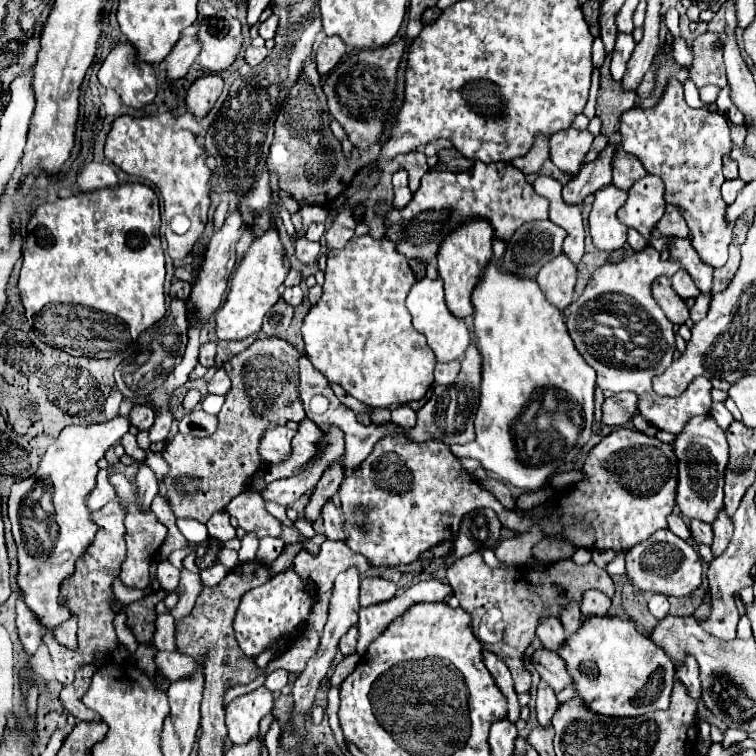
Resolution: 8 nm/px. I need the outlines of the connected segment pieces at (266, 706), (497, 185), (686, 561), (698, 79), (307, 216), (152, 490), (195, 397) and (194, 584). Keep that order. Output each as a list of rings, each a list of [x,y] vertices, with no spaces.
[[[266,686],[234,698],[226,706],[228,738],[234,744],[246,744],[252,736],[258,734],[260,720],[272,714],[272,708],[274,708],[274,698]]]
[[[474,162],[470,170],[460,174],[428,172],[422,176],[420,188],[410,204],[402,212],[392,210],[386,218],[386,236],[398,244],[398,252],[402,252],[406,258],[430,262],[438,252],[440,240],[456,226],[468,222],[472,216],[486,218],[496,230],[496,238],[510,242],[512,234],[524,222],[548,218],[548,200],[536,194],[534,186],[528,184],[524,174],[512,164]]]
[[[668,528],[654,532],[648,540],[626,552],[626,574],[638,590],[664,596],[690,596],[702,582],[702,566],[696,548]]]
[[[706,32],[694,40],[694,62],[690,66],[692,82],[702,88],[706,84],[722,86],[722,50],[714,50],[712,44],[720,38]]]
[[[306,206],[304,210],[300,210],[300,214],[302,214],[302,228],[290,238],[292,244],[306,234],[306,230],[308,230],[308,226],[310,226],[312,222],[318,222],[318,220],[320,220],[320,222],[326,222],[326,218],[328,218],[328,208],[324,208],[324,206]]]
[[[142,462],[140,468],[138,468],[138,474],[136,474],[136,478],[134,478],[134,484],[136,484],[138,494],[140,494],[142,510],[148,510],[152,498],[158,494],[158,480],[156,480],[154,472],[152,472],[144,462]]]
[[[195,389],[187,391],[182,406],[185,410],[188,412],[191,412],[192,410],[196,409],[197,406],[199,406],[199,403],[202,401],[201,394],[196,391]]]
[[[182,568],[182,576],[180,576],[180,584],[176,588],[178,594],[178,604],[170,610],[170,614],[174,616],[176,622],[184,620],[186,616],[190,616],[194,602],[198,598],[198,594],[202,592],[202,580],[198,574],[188,572],[186,568]]]

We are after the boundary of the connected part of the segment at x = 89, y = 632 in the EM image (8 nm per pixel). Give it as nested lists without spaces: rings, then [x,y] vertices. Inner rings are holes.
[[[112,500],[106,506],[102,506],[100,510],[92,512],[90,520],[98,526],[98,532],[96,532],[94,540],[90,542],[88,550],[76,560],[74,574],[62,582],[62,592],[60,592],[60,604],[66,606],[70,610],[70,614],[78,616],[78,646],[74,650],[66,648],[54,638],[52,630],[44,632],[44,644],[48,646],[48,650],[52,654],[56,680],[62,682],[64,686],[74,682],[74,674],[82,666],[94,664],[96,654],[110,654],[120,644],[116,630],[114,630],[116,612],[112,610],[112,606],[116,602],[116,596],[112,592],[112,582],[120,574],[120,564],[126,556],[124,524],[122,524],[124,508],[116,500]]]

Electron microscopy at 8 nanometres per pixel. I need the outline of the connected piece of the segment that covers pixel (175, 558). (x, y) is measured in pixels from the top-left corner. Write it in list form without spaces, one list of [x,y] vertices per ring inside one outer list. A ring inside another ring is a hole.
[[[190,544],[190,546],[184,548],[184,550],[174,550],[174,552],[168,556],[168,561],[174,564],[176,568],[182,568],[182,560],[184,560],[190,552],[194,552],[194,548],[196,548],[196,544]]]

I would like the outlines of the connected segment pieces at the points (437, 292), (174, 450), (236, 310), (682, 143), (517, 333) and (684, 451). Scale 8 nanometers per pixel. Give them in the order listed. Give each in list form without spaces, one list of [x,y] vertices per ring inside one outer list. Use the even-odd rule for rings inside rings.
[[[430,278],[418,280],[412,286],[412,290],[410,290],[408,298],[406,298],[406,308],[412,314],[414,328],[426,336],[428,346],[434,350],[438,362],[450,362],[450,360],[456,360],[456,358],[464,356],[466,348],[472,342],[472,336],[468,332],[466,322],[462,318],[454,316],[446,308],[446,304],[444,304],[444,290],[442,290],[442,280],[440,278],[436,278],[436,280],[430,280]]]
[[[260,336],[250,348],[246,348],[244,352],[236,354],[232,360],[222,364],[228,378],[232,380],[232,388],[224,396],[226,402],[222,410],[218,412],[218,430],[206,438],[194,438],[194,436],[186,436],[178,432],[174,440],[162,450],[162,458],[170,466],[162,482],[166,486],[168,502],[176,518],[194,518],[206,524],[212,514],[222,512],[234,496],[246,490],[246,484],[250,484],[250,476],[254,476],[254,472],[264,466],[258,456],[258,442],[262,432],[266,428],[282,426],[286,422],[304,420],[306,414],[302,408],[302,400],[298,400],[298,356],[300,352],[294,350],[294,346],[288,344],[286,340]]]
[[[270,228],[264,236],[254,238],[244,260],[236,268],[230,280],[230,292],[224,306],[216,312],[216,336],[218,340],[242,340],[262,328],[262,318],[278,302],[278,286],[284,282],[288,270],[282,266],[284,246],[278,236],[278,228]]]
[[[670,76],[654,108],[630,108],[620,116],[620,134],[622,150],[638,156],[648,174],[656,174],[664,180],[664,200],[678,206],[700,258],[714,268],[724,266],[736,226],[736,222],[726,218],[728,204],[720,194],[720,186],[726,180],[722,174],[722,158],[730,154],[734,146],[726,118],[708,108],[690,108],[684,100],[682,84]]]
[[[488,262],[476,286],[472,292],[474,340],[482,356],[480,406],[474,418],[476,438],[462,446],[450,446],[450,450],[458,458],[478,460],[486,472],[494,472],[516,488],[538,490],[560,466],[560,460],[553,461],[551,469],[550,464],[526,466],[518,458],[512,424],[540,386],[560,388],[584,410],[592,410],[596,372],[574,348],[564,314],[546,300],[534,278],[522,278],[504,270],[500,262]]]
[[[692,416],[684,430],[672,442],[674,454],[678,458],[678,488],[676,506],[686,518],[698,518],[704,522],[714,522],[716,514],[724,508],[724,470],[728,464],[728,442],[726,432],[716,424],[716,420],[706,416]]]

